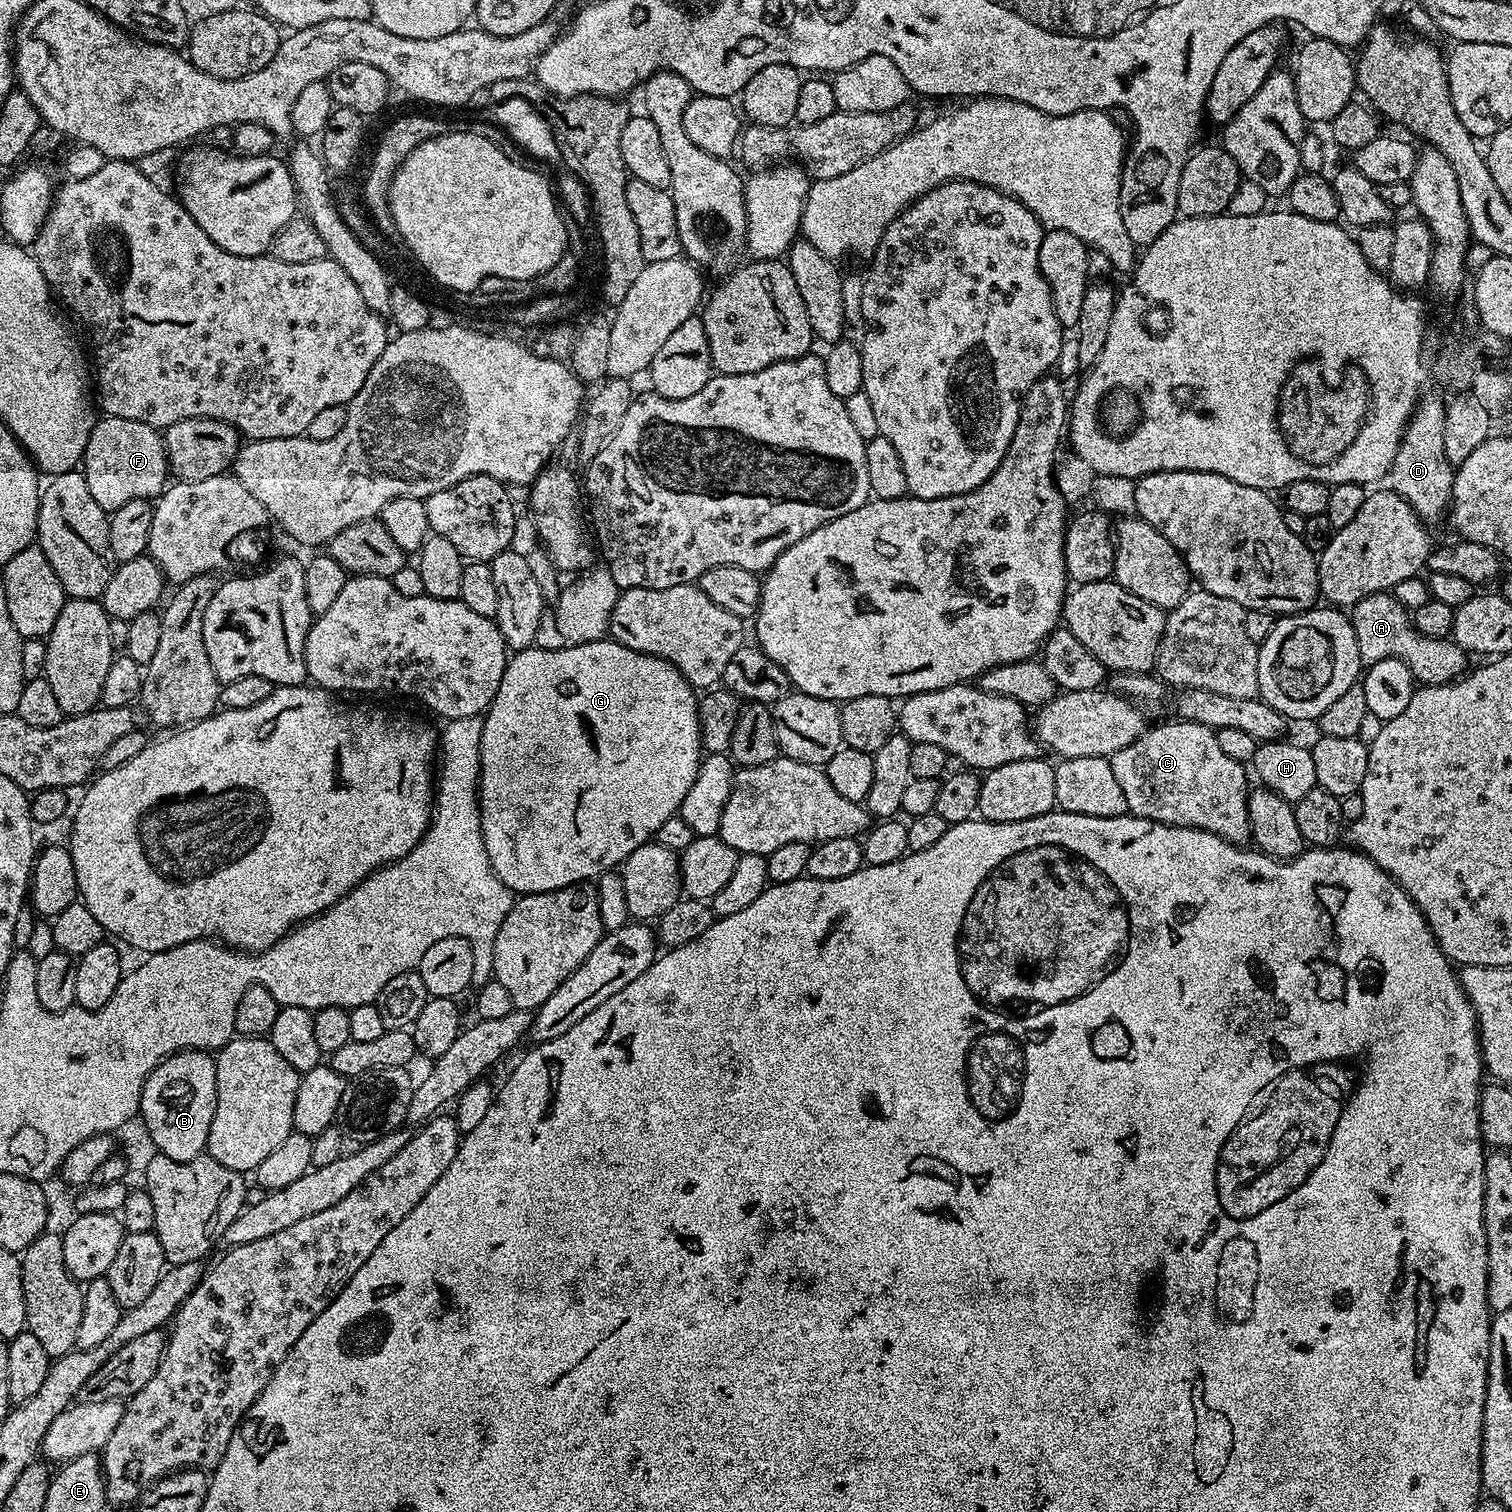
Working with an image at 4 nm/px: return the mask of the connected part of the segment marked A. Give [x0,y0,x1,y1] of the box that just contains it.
[1350,591,1469,686]

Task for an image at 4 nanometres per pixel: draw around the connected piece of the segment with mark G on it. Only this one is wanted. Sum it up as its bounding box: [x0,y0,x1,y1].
[480,638,702,894]

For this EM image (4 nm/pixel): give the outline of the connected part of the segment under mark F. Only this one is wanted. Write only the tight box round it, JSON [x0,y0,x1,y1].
[82,416,170,514]

